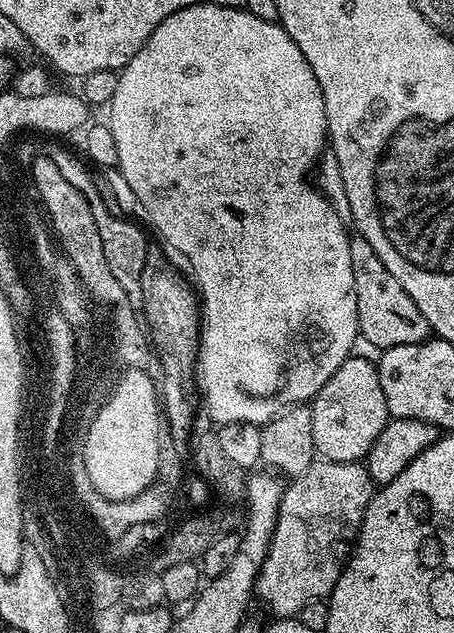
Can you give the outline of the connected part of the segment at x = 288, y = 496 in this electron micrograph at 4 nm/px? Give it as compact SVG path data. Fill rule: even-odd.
M319 459L305 473L294 476L286 484L275 522L275 532L267 550L265 561L259 570L254 594L272 611L275 617L295 617L314 599L326 600L337 585L339 574L351 558L355 540L359 537L361 521L371 498L375 496L377 484L369 477L362 462L346 463Z

